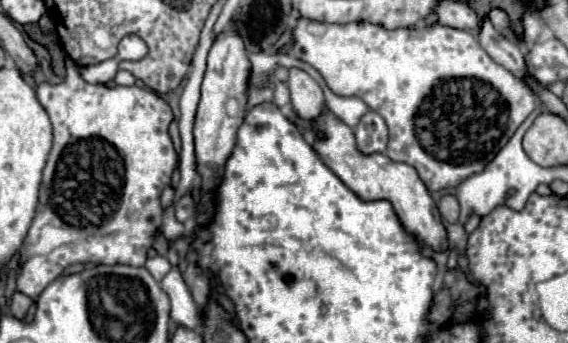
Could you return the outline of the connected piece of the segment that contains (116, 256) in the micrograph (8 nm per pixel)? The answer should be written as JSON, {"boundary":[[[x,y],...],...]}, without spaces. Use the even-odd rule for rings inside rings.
{"boundary":[[[68,58],[64,82],[56,86],[38,84],[38,100],[54,126],[54,144],[44,168],[36,216],[20,252],[16,290],[30,298],[36,298],[52,280],[64,272],[66,266],[76,262],[144,266],[146,254],[154,244],[154,234],[162,224],[160,192],[166,184],[170,184],[170,176],[178,158],[168,136],[168,126],[174,120],[174,112],[170,110],[168,102],[154,90],[138,86],[106,88],[104,84],[88,84],[82,80],[78,66]],[[74,240],[86,240],[76,244],[88,248],[74,246]],[[28,244],[30,258],[24,250]]]}

